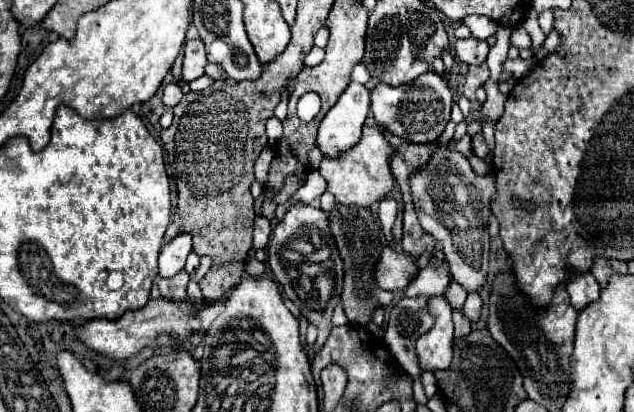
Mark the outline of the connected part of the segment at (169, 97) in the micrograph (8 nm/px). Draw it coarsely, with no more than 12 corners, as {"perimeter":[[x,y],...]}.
{"perimeter":[[177,84],[165,86],[163,104],[173,108],[183,98]]}

